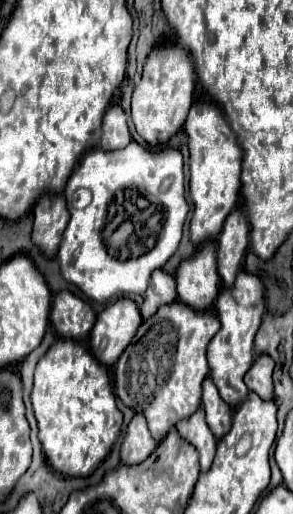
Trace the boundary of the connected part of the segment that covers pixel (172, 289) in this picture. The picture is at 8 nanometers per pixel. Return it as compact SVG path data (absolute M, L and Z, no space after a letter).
M154 270L150 286L144 294L144 304L140 306L140 314L142 318L150 318L150 314L154 314L154 310L158 310L164 304L170 304L176 300L176 282L170 274L166 274L164 270Z

